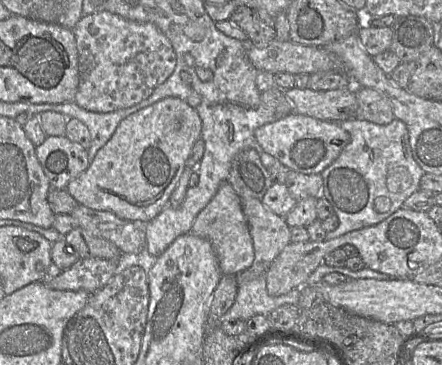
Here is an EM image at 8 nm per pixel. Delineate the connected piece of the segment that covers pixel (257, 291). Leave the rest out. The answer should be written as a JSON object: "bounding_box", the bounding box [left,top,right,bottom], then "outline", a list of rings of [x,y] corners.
{"bounding_box":[220,276,301,323],"outline":[[[265,276],[241,283],[238,286],[233,305],[220,318],[220,323],[235,319],[247,321],[258,314],[268,316],[273,310],[282,305],[298,305],[300,293],[301,289],[295,288],[287,294],[272,297],[267,292]]]}

